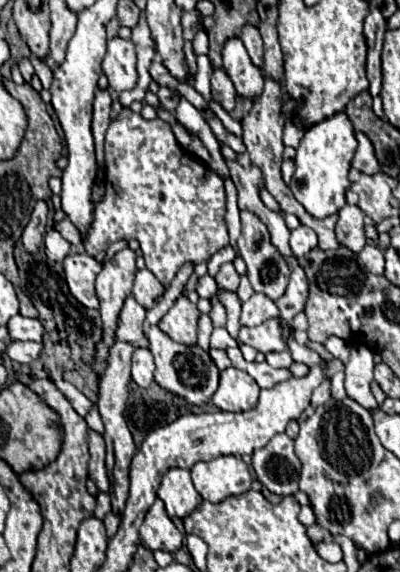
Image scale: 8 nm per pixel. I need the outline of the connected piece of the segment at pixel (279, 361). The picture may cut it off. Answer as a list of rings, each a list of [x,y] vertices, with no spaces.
[[[268,352],[268,354],[266,354],[266,362],[268,362],[272,368],[288,368],[294,360],[290,358],[288,352]]]

